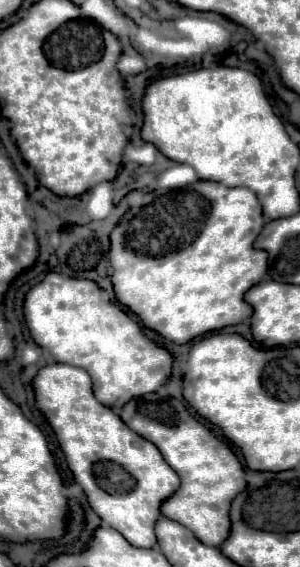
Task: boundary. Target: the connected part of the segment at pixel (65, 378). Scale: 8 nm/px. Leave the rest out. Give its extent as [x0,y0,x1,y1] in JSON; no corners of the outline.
[33,364,181,548]

